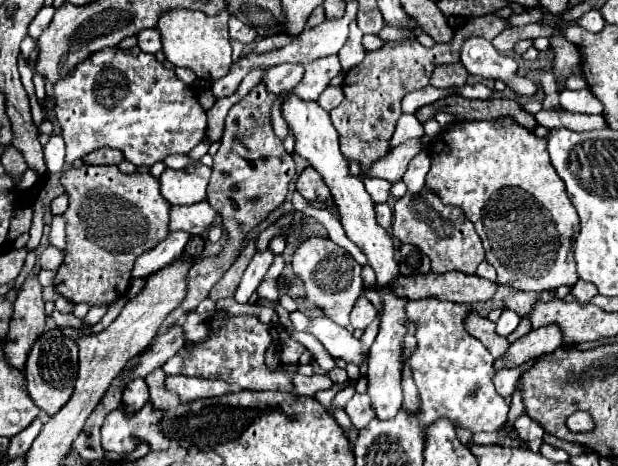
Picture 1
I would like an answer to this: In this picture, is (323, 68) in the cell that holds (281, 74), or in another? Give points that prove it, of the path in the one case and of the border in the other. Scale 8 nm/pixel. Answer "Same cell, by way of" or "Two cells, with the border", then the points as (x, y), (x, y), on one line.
Two cells, with the border (293, 92), (294, 87), (298, 85), (298, 83), (303, 79), (303, 72), (305, 70), (305, 66)

